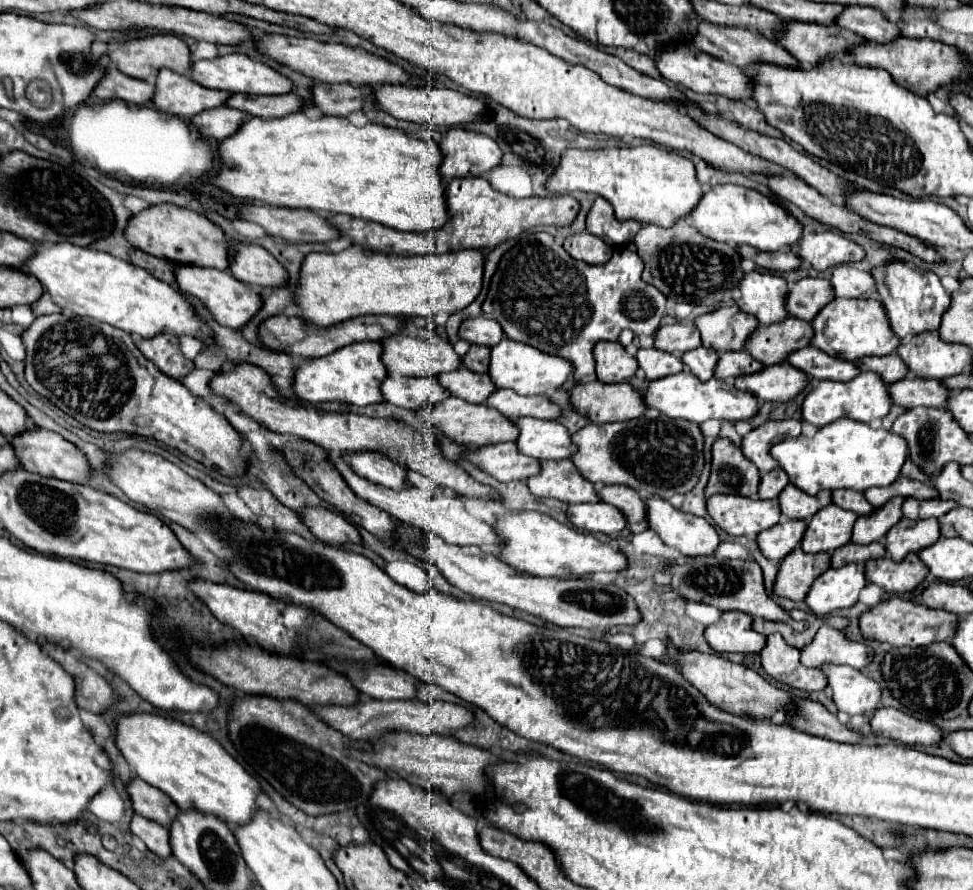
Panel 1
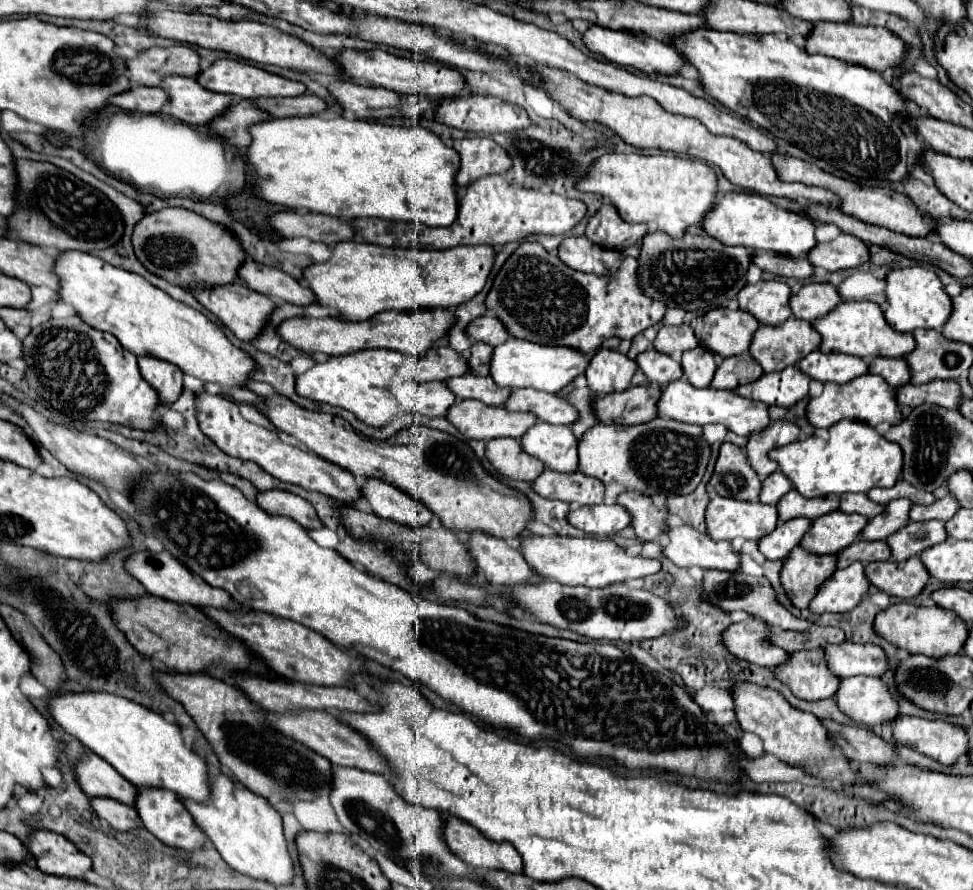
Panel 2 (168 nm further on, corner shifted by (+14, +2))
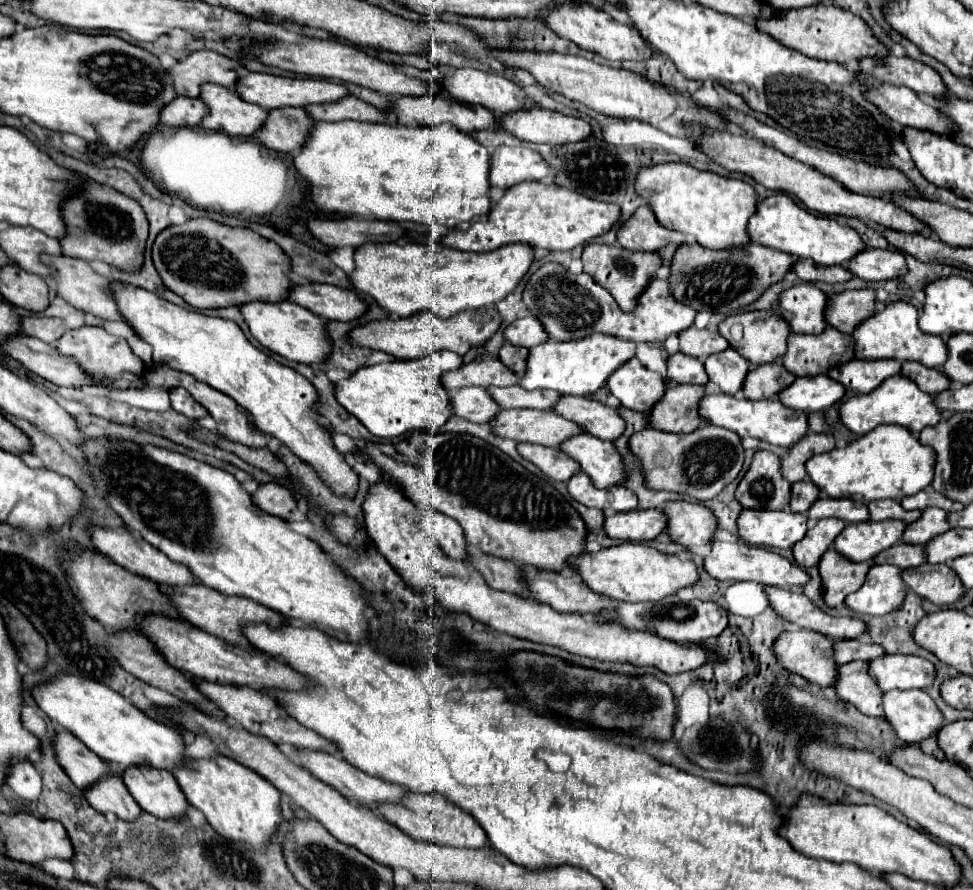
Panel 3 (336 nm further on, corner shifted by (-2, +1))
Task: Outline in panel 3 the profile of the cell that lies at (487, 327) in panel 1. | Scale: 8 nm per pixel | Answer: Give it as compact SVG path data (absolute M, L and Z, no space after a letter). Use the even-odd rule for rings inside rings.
M524 316L524 318L518 318L506 326L504 338L506 338L506 342L510 342L514 346L532 348L532 346L546 342L548 334L544 332L542 324L534 316Z

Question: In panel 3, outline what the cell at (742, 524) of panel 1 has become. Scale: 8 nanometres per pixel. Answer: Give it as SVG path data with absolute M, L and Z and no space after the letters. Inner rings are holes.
M748 510L740 512L738 536L756 546L792 548L806 534L806 514L786 510Z

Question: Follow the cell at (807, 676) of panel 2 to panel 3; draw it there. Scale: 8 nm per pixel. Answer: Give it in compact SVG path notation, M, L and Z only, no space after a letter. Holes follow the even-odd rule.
M848 662L838 666L836 684L832 686L840 700L856 706L866 716L884 716L882 712L882 690L868 676L868 662Z

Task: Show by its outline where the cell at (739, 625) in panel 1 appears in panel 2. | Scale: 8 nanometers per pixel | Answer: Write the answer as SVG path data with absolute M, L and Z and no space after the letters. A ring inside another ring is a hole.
M762 619L734 623L724 631L724 643L728 643L728 651L738 659L774 669L788 663L790 655L782 647L770 643L770 631L772 629Z

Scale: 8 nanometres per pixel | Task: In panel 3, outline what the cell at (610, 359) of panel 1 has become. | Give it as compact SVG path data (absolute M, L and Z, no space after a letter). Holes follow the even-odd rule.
M638 358L628 360L628 364L612 372L608 388L622 406L638 412L648 412L666 390L662 374L642 366Z

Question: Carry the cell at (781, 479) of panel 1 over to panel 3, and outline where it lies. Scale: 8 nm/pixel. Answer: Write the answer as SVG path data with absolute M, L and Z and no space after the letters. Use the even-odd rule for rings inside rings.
M804 478L804 480L800 480L800 482L794 482L794 484L792 484L790 510L804 514L818 496L820 496L820 490L816 488L816 484L812 484L810 478Z

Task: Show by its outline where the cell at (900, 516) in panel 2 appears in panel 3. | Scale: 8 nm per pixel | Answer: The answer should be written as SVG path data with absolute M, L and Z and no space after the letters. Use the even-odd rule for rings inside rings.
M924 508L922 518L908 524L908 528L904 530L902 542L906 542L906 544L926 544L928 540L932 540L934 536L938 536L946 530L950 530L950 526L946 522L946 512L940 510L940 508Z

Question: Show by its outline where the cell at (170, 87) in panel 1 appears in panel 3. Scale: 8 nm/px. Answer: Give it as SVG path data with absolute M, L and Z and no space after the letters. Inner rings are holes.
M200 86L200 100L208 106L208 116L200 122L200 128L206 130L218 130L230 136L252 136L266 118L266 112L260 106L244 102L226 86Z

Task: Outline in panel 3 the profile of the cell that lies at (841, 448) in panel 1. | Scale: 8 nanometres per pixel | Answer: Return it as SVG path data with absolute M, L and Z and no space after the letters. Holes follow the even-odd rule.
M880 424L880 428L874 428L866 436L856 438L846 448L834 448L826 454L812 456L806 462L808 478L812 478L812 482L820 488L820 492L824 496L852 498L852 500L860 500L864 504L868 504L870 500L884 500L884 498L902 500L904 496L910 496L910 494L916 494L916 492L924 490L932 482L932 474L934 474L932 468L934 468L934 450L922 446L918 442L918 438L914 438L906 428L894 426L894 424L892 426L890 424L886 424L886 426Z

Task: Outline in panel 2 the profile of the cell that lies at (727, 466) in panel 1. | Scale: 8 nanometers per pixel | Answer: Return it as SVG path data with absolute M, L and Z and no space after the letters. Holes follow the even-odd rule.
M724 443L714 467L714 475L708 483L708 491L720 497L732 497L738 501L758 501L762 481L748 463L742 447Z

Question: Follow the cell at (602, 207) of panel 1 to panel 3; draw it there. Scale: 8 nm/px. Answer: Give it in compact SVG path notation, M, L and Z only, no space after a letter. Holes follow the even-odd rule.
M640 206L630 216L630 220L626 220L616 232L616 244L632 252L636 250L654 252L664 248L666 244L682 244L682 242L686 242L684 234L660 226L650 206Z

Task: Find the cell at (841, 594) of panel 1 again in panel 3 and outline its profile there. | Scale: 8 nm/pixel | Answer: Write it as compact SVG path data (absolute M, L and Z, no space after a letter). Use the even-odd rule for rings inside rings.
M880 564L868 570L862 588L852 592L852 596L848 596L844 604L858 614L882 616L892 610L898 610L904 600L904 594L906 586L900 578L900 568Z

